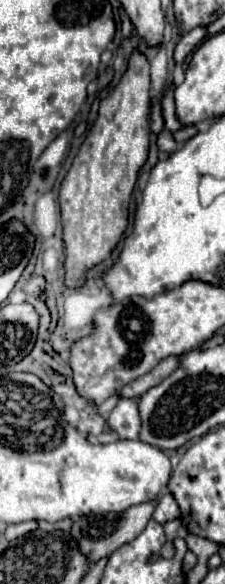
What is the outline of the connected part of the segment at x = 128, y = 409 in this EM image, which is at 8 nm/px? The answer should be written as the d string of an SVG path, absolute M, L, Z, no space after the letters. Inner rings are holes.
M121 398L107 418L107 426L121 440L137 440L141 430L141 418L137 410L137 400Z

